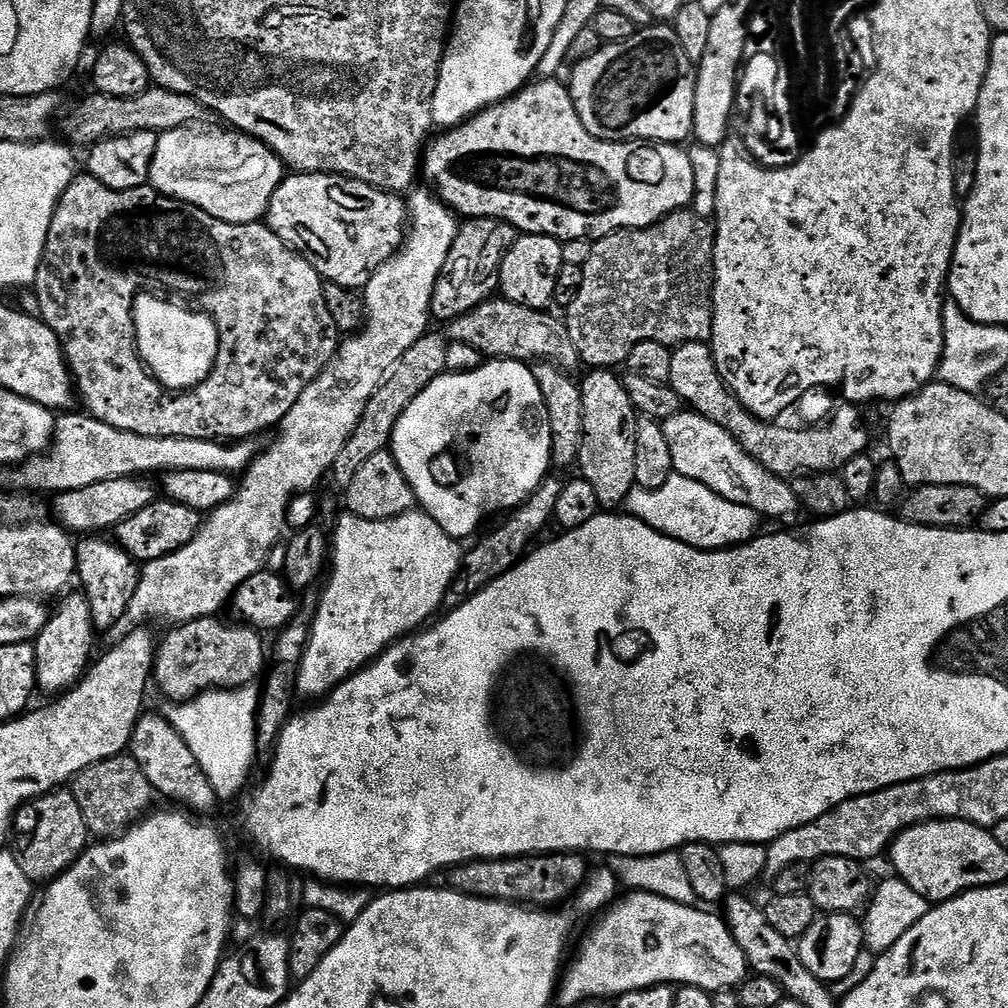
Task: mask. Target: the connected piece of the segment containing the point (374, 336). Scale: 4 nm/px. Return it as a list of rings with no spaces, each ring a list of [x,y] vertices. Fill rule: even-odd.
[[[431,191],[415,192],[406,200],[410,223],[400,251],[380,266],[362,289],[367,312],[362,330],[349,335],[336,351],[336,357],[324,367],[322,374],[314,378],[310,386],[306,386],[298,402],[294,402],[290,414],[286,414],[278,426],[280,440],[274,441],[265,452],[263,449],[257,455],[243,473],[244,481],[239,481],[230,502],[210,513],[201,523],[200,532],[189,544],[166,558],[147,561],[141,567],[138,590],[134,590],[134,599],[130,602],[128,613],[110,629],[113,641],[129,636],[134,626],[147,625],[147,620],[161,620],[167,626],[179,626],[192,620],[201,620],[204,616],[216,616],[219,608],[231,601],[238,586],[242,586],[246,578],[265,571],[270,552],[282,540],[283,532],[286,532],[288,508],[292,500],[298,494],[311,493],[311,488],[324,475],[327,477],[331,473],[338,454],[342,454],[350,434],[354,434],[354,426],[358,426],[362,418],[362,410],[366,410],[366,402],[370,402],[372,395],[384,385],[384,379],[400,361],[402,354],[406,354],[406,350],[410,350],[410,346],[414,346],[414,342],[421,340],[429,331],[434,286],[450,258],[450,250],[458,231],[458,216]]]

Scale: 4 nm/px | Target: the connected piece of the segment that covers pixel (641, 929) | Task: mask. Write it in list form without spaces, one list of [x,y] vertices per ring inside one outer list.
[[[629,891],[627,895],[628,897],[626,897],[625,900],[623,900],[623,898],[617,899],[615,903],[613,903],[611,907],[609,907],[607,911],[605,911],[603,915],[595,921],[597,924],[585,934],[584,941],[580,944],[580,953],[577,954],[576,961],[574,961],[572,965],[570,965],[571,963],[567,965],[566,971],[562,976],[562,983],[558,988],[558,1000],[561,1000],[562,1003],[576,1004],[576,1006],[580,1006],[583,1005],[585,1000],[591,1000],[593,998],[619,998],[624,996],[627,992],[642,990],[643,988],[653,988],[659,984],[701,988],[707,992],[714,993],[721,992],[727,988],[733,990],[739,989],[740,985],[743,984],[745,980],[749,979],[750,969],[746,962],[746,958],[742,954],[738,942],[734,942],[732,931],[728,929],[727,923],[725,923],[717,913],[717,917],[712,913],[715,911],[705,910],[700,906],[670,902],[670,898],[662,898],[658,894],[650,894],[649,892]]]

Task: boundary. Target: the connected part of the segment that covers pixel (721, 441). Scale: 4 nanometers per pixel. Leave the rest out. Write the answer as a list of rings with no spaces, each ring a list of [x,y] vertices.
[[[681,410],[663,421],[663,426],[675,475],[694,478],[694,482],[710,486],[714,494],[722,494],[722,498],[730,502],[750,506],[750,510],[759,512],[764,518],[788,516],[792,511],[797,511],[798,501],[791,483],[783,476],[770,474],[766,466],[750,458],[750,454],[746,454],[736,439],[718,426],[718,422],[710,422],[710,418],[691,410]]]

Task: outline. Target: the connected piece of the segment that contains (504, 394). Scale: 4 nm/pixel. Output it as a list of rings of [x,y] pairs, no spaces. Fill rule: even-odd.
[[[489,359],[473,372],[453,372],[439,376],[437,380],[430,382],[430,386],[426,386],[426,390],[422,390],[422,394],[418,394],[418,398],[414,398],[414,402],[410,402],[410,406],[406,406],[402,418],[398,418],[392,431],[390,451],[398,462],[402,474],[406,474],[406,482],[410,482],[416,495],[417,505],[427,512],[430,518],[434,518],[434,522],[438,522],[438,526],[442,526],[442,530],[446,530],[446,534],[450,534],[452,539],[464,542],[467,541],[467,536],[475,537],[481,531],[480,523],[487,516],[492,516],[495,512],[507,513],[509,510],[519,508],[529,496],[535,494],[537,488],[549,475],[548,467],[551,466],[552,455],[554,455],[550,418],[546,410],[546,402],[542,398],[542,390],[538,390],[538,382],[534,378],[531,367],[519,360]]]

